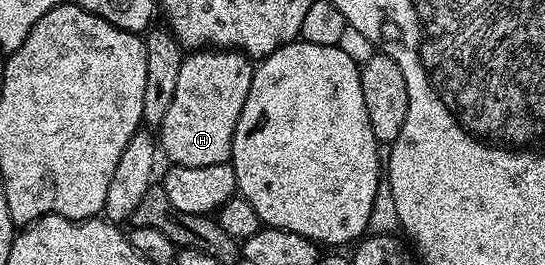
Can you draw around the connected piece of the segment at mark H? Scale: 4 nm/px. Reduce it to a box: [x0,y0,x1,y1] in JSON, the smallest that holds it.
[160,48,256,168]

